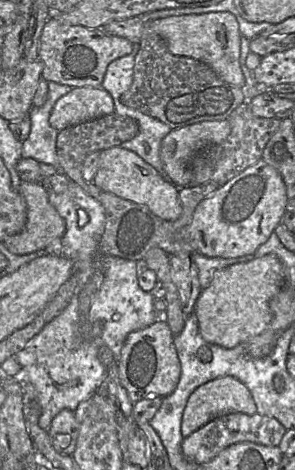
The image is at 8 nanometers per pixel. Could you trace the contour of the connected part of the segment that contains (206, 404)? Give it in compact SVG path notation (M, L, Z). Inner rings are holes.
M232 376L220 377L197 387L183 412L181 433L188 437L209 421L231 413L254 415L256 404L250 391Z

